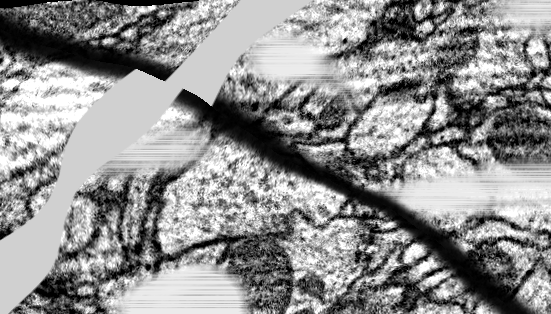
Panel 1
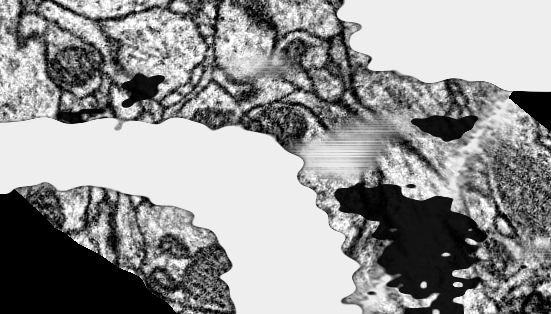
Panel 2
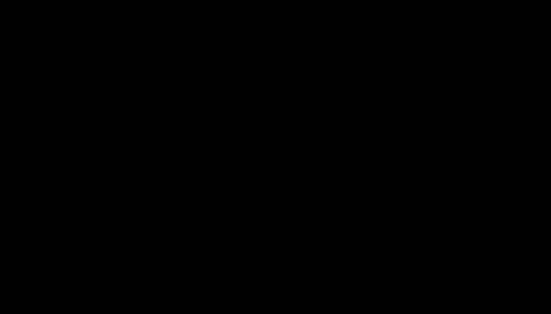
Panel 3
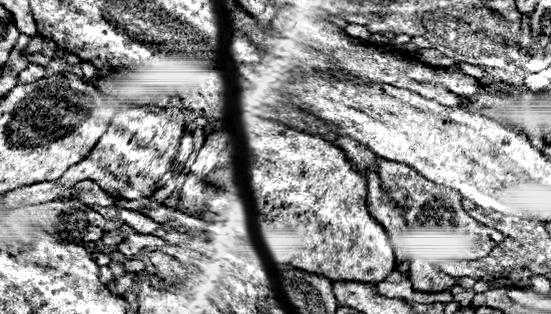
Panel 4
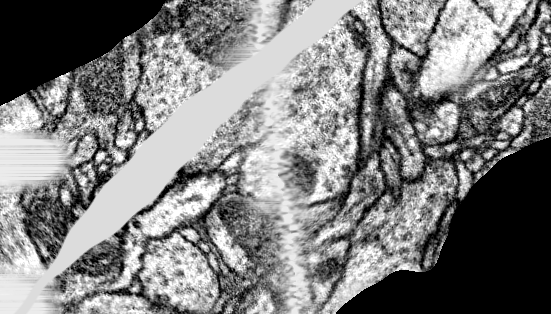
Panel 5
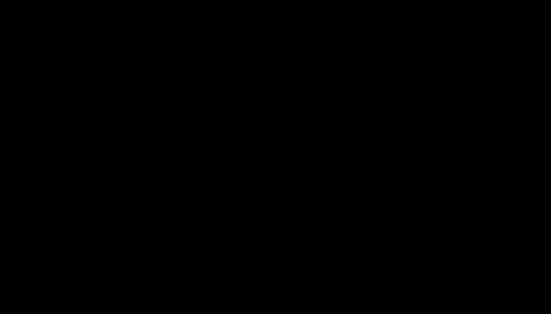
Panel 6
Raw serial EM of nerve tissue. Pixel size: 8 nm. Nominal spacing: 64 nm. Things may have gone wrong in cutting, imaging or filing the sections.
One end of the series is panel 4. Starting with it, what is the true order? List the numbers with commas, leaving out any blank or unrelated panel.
4, 2, 1, 5

